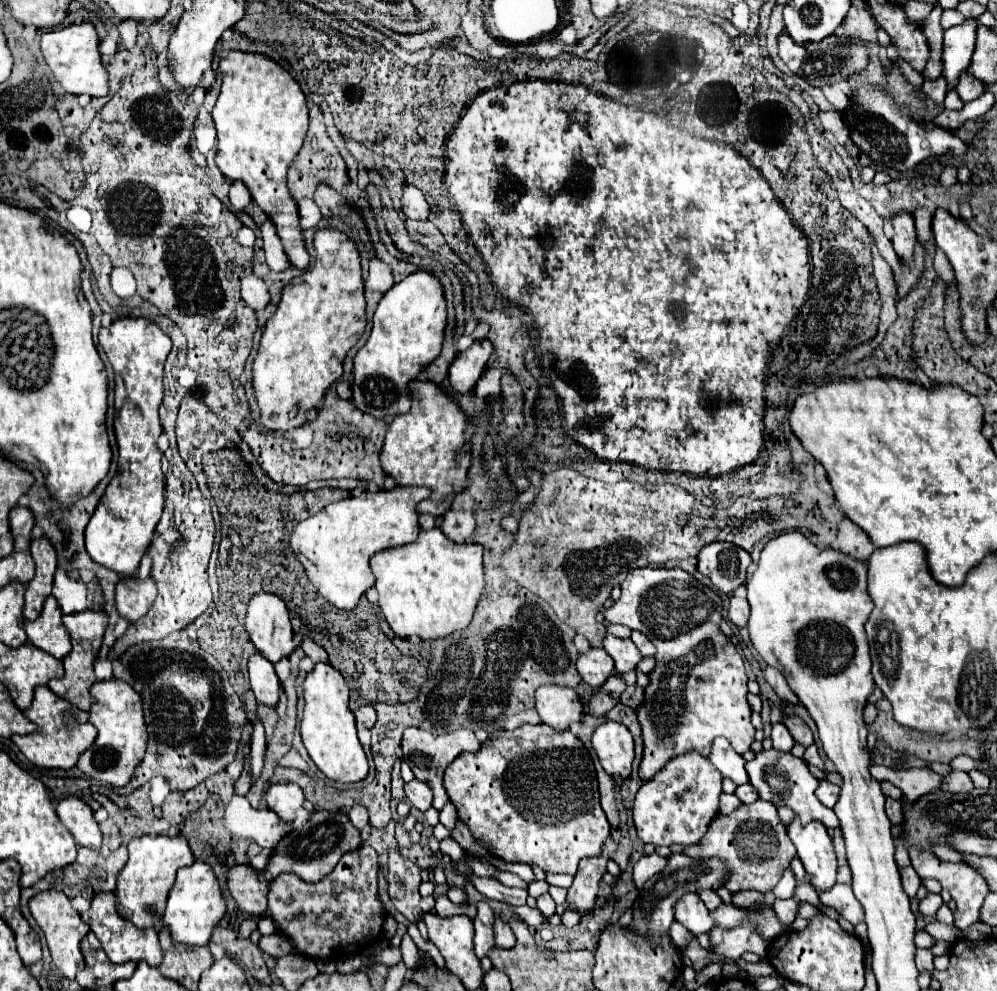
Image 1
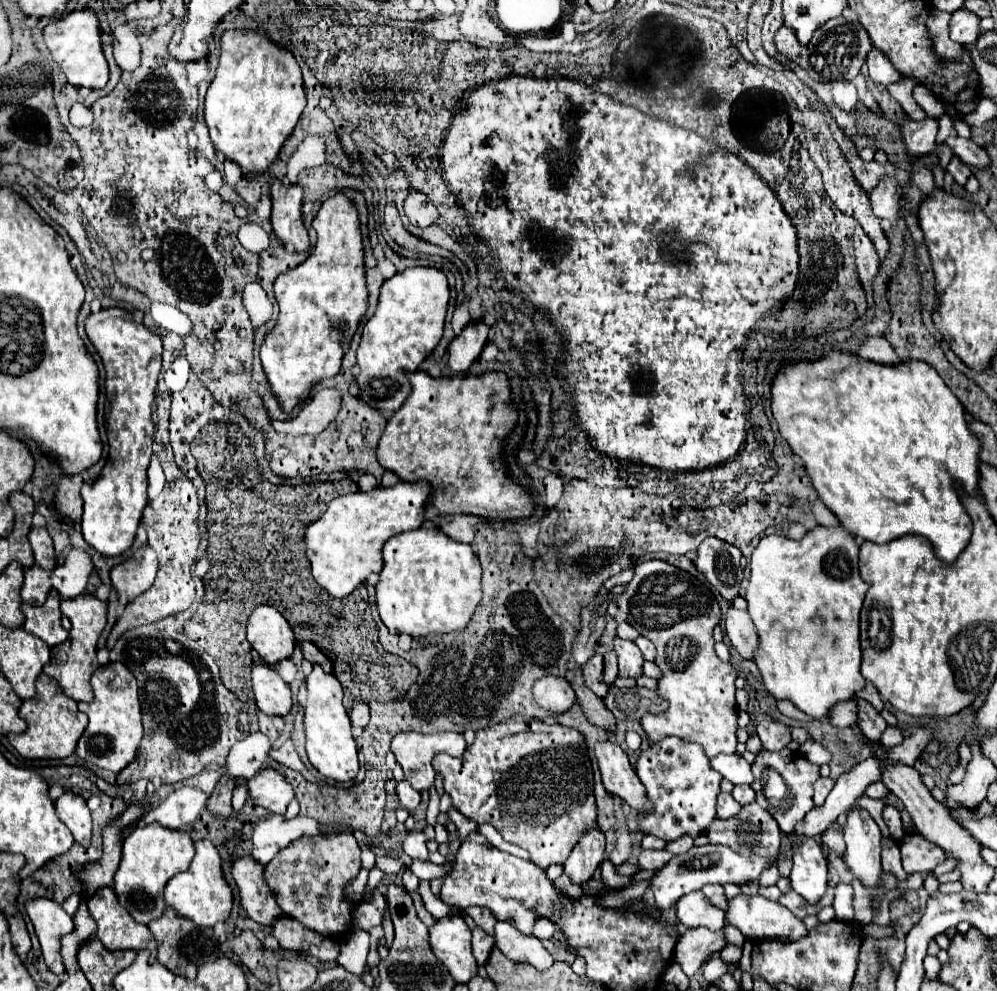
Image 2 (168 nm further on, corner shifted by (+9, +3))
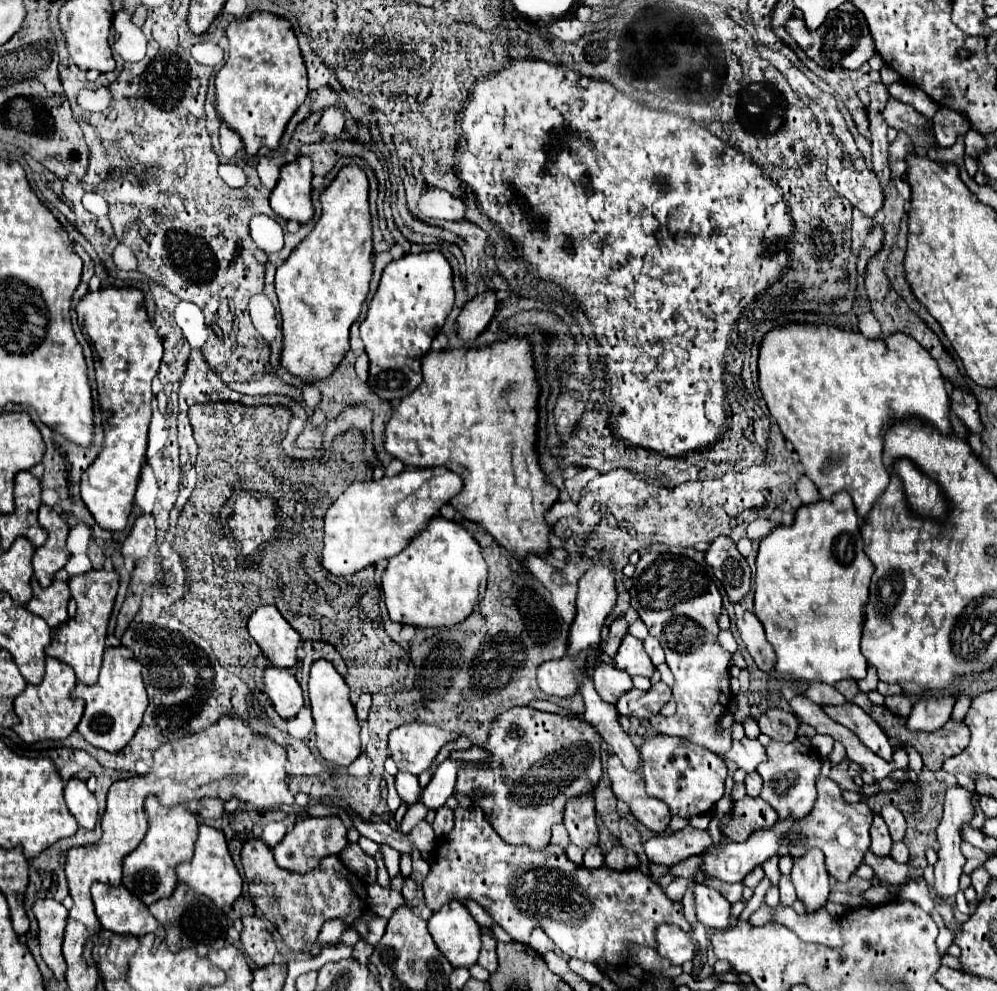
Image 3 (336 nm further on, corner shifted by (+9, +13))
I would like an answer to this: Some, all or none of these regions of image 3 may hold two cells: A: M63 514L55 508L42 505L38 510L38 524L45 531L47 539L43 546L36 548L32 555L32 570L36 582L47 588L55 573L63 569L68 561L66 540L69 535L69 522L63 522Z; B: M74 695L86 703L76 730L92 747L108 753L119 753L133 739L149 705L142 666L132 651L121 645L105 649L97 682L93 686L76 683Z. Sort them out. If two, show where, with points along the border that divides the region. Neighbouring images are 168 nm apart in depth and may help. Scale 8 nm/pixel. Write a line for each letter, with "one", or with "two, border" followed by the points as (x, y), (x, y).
A: one
B: one

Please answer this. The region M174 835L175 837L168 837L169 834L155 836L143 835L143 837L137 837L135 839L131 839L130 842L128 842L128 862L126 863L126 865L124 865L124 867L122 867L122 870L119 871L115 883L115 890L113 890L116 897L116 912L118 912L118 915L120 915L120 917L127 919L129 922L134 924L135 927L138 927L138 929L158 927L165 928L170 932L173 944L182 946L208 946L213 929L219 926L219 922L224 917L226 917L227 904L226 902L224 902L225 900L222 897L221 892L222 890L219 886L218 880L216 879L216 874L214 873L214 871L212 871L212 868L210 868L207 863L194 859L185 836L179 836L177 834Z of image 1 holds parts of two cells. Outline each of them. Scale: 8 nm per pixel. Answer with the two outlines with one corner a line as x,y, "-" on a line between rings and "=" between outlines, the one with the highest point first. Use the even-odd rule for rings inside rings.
169,834
143,835
143,837
131,839
127,844
128,862
119,871
113,892
116,897
115,904
118,915
123,919
127,919
138,929
158,928
161,926
160,921
166,908
168,893
175,883
176,873
181,868
188,867
194,863
195,859
185,836
174,835
175,837
168,837
=
194,860
188,867
176,873
175,883
170,889
167,904
162,914
161,928
170,932
173,944
182,946
208,946
213,929
226,917
226,902
222,897
216,874
207,863

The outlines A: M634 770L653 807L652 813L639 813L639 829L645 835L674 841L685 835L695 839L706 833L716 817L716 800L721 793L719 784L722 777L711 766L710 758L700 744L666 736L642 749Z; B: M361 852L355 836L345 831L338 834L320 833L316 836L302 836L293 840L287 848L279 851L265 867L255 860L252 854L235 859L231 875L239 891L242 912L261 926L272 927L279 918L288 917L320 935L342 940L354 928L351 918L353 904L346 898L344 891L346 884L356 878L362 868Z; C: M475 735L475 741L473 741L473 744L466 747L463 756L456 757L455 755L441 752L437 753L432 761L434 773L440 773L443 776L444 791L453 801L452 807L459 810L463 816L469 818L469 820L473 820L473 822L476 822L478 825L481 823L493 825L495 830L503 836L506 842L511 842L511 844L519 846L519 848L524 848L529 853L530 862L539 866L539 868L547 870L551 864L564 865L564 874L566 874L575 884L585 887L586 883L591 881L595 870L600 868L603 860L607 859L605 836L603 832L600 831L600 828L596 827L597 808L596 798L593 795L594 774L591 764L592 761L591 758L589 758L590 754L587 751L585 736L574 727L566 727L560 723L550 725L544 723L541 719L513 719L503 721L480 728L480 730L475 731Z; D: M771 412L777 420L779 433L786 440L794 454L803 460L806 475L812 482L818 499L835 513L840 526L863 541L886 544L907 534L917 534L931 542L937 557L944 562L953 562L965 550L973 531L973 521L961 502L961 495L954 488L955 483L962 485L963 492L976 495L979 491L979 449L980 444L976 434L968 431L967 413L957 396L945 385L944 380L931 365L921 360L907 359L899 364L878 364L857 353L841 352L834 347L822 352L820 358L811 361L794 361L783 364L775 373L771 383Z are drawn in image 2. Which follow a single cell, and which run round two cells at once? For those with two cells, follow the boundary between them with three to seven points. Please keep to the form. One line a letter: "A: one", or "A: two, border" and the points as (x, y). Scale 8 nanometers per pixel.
A: one
B: two, border (264, 867), (263, 878), (286, 916)
C: two, border (595, 827), (592, 826), (573, 845), (563, 862), (564, 864)
D: one

